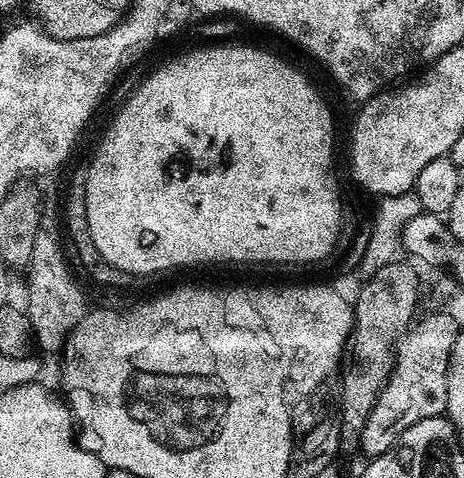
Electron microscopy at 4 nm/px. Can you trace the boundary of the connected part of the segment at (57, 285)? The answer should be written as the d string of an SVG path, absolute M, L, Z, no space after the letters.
M46 230L38 231L35 246L31 246L31 262L27 269L29 293L25 296L23 311L29 317L29 327L35 344L49 352L60 353L69 332L83 319L87 311L85 296L69 273L69 264L61 253L61 244Z

